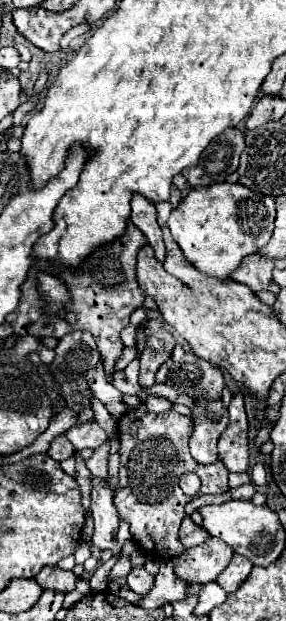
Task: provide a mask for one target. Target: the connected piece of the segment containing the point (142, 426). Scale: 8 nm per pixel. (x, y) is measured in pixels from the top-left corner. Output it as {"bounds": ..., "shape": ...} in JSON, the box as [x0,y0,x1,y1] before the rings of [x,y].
{"bounds":[114,409,228,561],"shape":[[[130,409],[118,421],[120,437],[120,473],[118,487],[114,491],[114,505],[118,517],[130,523],[130,533],[134,543],[144,551],[148,559],[168,561],[180,557],[186,547],[178,539],[180,521],[184,517],[184,507],[192,499],[182,493],[178,479],[184,473],[196,473],[202,479],[200,493],[226,493],[228,491],[228,469],[220,463],[200,465],[194,461],[188,449],[188,439],[192,435],[190,417],[178,411],[168,411],[166,415],[156,415],[140,409]]]}

